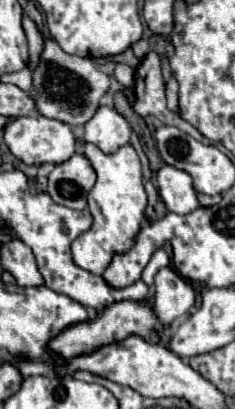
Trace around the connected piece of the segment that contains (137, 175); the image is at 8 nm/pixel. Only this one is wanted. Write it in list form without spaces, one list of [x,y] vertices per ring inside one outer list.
[[[85,144],[83,150],[97,172],[97,182],[91,188],[89,202],[87,202],[87,208],[93,216],[93,224],[87,232],[75,238],[71,250],[73,250],[73,260],[79,268],[91,274],[103,274],[115,254],[125,254],[133,246],[135,236],[139,234],[145,222],[147,194],[143,188],[141,162],[131,144],[125,144],[123,148],[119,148],[119,152],[109,156],[103,154],[93,144]]]

